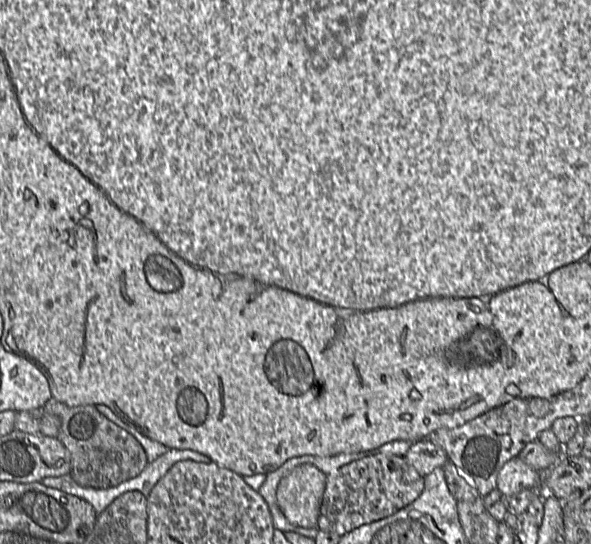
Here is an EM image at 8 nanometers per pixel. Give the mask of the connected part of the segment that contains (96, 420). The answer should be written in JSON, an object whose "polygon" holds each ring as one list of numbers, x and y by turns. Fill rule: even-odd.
{"polygon":[[51,397,43,408,60,418,57,438,70,454,70,475,79,485,94,489,112,488,135,478,147,466,147,456,141,444,107,419,94,405,68,406]]}

